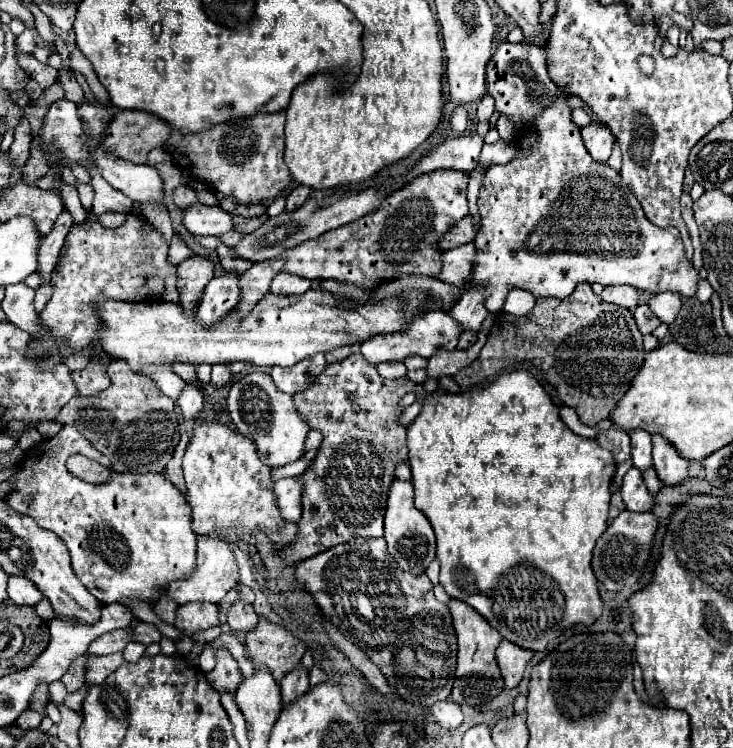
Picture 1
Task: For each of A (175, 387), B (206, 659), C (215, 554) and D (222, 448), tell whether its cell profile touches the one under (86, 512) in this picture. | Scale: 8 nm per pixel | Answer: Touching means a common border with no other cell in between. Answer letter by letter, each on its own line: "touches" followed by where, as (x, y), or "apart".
A: apart
B: apart
C: touches (184, 577)
D: touches (191, 515)

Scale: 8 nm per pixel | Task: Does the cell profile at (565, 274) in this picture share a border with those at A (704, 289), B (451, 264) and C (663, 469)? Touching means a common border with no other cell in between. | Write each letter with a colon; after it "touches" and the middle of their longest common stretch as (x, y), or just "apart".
A: touches (697, 285)
B: touches (475, 262)
C: apart

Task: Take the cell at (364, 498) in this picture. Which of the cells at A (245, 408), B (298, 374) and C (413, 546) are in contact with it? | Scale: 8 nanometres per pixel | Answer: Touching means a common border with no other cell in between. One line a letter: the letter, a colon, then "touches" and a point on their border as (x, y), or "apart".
A: touches (299, 414)
B: touches (311, 382)
C: touches (385, 506)

